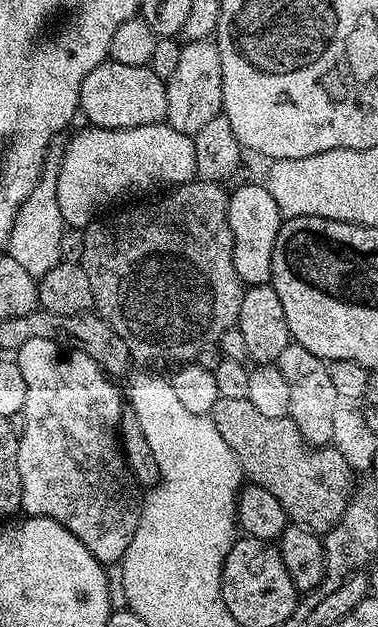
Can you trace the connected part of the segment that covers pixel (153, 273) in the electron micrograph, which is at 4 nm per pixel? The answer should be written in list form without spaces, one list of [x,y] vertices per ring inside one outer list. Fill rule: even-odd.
[[[194,179],[189,184],[175,185],[171,190],[157,195],[160,197],[149,204],[132,204],[129,208],[109,210],[91,220],[84,229],[84,249],[80,264],[86,270],[86,278],[90,278],[95,311],[112,327],[114,334],[118,334],[118,338],[126,342],[128,355],[135,363],[136,360],[140,363],[137,365],[156,366],[152,364],[168,364],[173,360],[173,365],[179,366],[195,361],[196,356],[206,350],[206,346],[220,341],[224,331],[237,327],[246,285],[238,278],[238,270],[234,270],[234,238],[230,234],[228,221],[229,193],[222,189],[224,188],[219,183]]]

